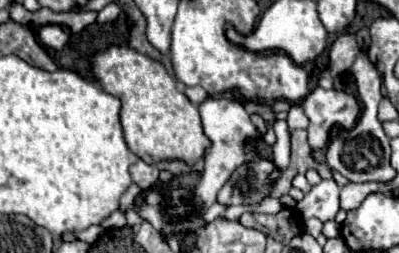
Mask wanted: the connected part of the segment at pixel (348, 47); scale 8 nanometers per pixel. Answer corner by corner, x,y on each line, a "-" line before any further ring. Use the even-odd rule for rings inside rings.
341,35
329,51
329,59
331,59
329,69
331,69
331,73
341,75
343,71
347,71
353,65
357,53
359,53
359,45
355,41
355,35

